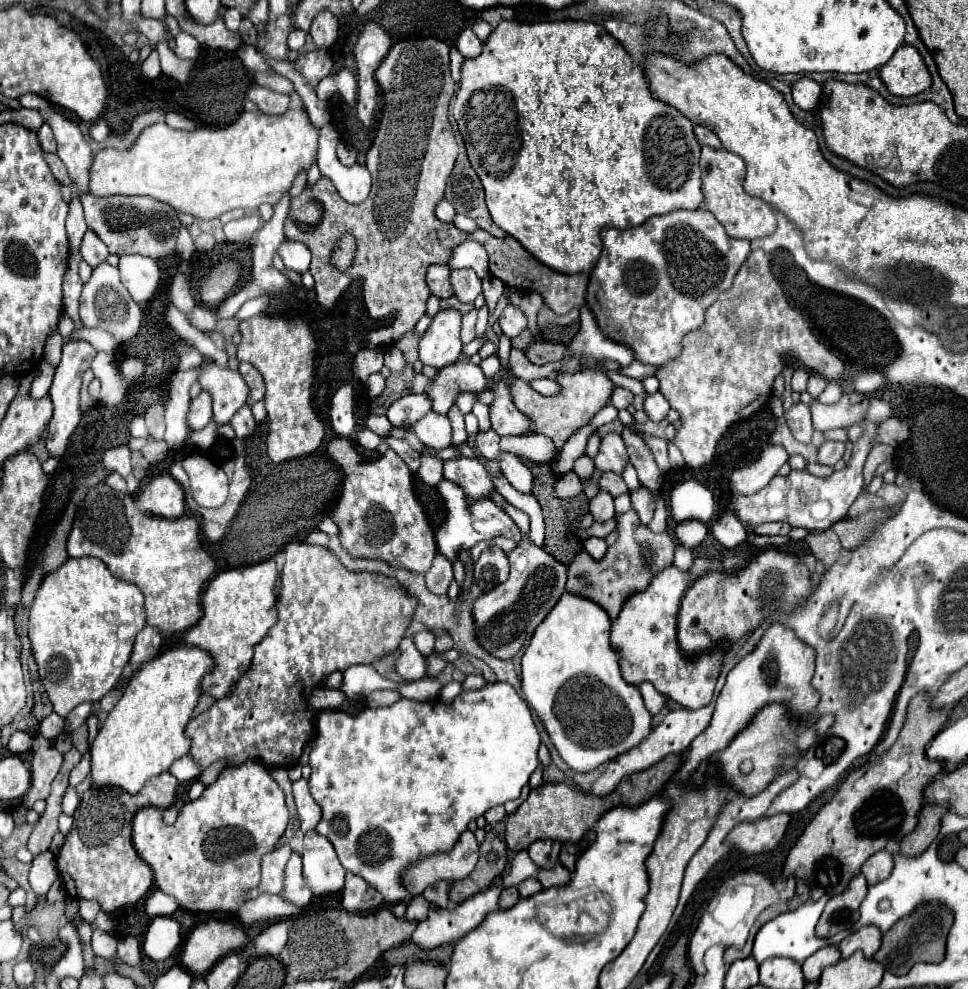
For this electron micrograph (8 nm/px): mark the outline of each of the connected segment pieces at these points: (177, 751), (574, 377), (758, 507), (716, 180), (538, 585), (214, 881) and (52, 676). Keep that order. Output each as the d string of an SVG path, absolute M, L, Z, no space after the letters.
M180 644L134 672L122 698L102 724L92 746L92 786L118 786L138 794L148 778L166 772L172 762L190 750L186 726L202 694L202 678L214 670L208 652Z
M584 370L584 372L558 372L556 382L560 386L560 392L556 396L540 396L534 392L524 380L514 380L510 386L510 394L514 398L514 404L522 414L526 414L532 422L532 432L534 434L544 434L554 442L554 448L560 450L564 442L582 426L586 426L594 414L598 414L606 404L612 394L612 380L598 372L598 370Z
M864 420L862 428L864 434L858 442L854 442L852 458L844 470L832 472L826 478L812 476L806 470L792 470L788 476L774 476L770 484L764 486L760 492L752 496L732 498L736 504L738 518L742 518L750 526L764 524L764 522L786 522L792 528L806 528L810 532L824 532L832 528L836 522L840 522L842 518L846 518L848 508L854 504L854 500L860 496L864 488L862 466L874 446L874 438L878 436L878 424L872 420Z
M704 146L700 156L700 170L702 170L702 182L704 182L704 206L716 216L716 220L724 226L726 234L730 238L746 238L756 240L772 234L776 230L776 216L772 212L772 206L766 204L762 198L750 196L744 192L744 160L738 154L732 154L724 148L714 150Z
M536 546L524 558L524 562L510 562L510 578L486 592L472 604L472 618L478 644L492 654L494 658L508 660L512 658L534 634L538 624L550 614L552 606L560 600L566 586L568 568L554 560L544 548Z
M246 760L242 766L226 768L218 780L206 786L204 794L192 804L184 804L174 824L164 824L162 812L142 808L132 822L132 840L146 864L154 870L156 886L172 894L180 908L196 914L230 912L234 914L246 900L246 892L256 888L260 882L262 856L276 848L288 826L288 808L284 804L284 792L274 782L264 764Z
M68 558L58 570L50 572L36 592L30 608L30 642L38 664L40 680L50 696L54 712L68 716L82 702L98 702L114 688L130 660L136 634L146 626L144 596L136 584L128 584L110 574L98 558Z

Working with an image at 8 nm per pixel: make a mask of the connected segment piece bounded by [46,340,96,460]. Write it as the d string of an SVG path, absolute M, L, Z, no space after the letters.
M66 342L64 344L64 352L62 352L62 362L58 364L58 370L56 370L56 376L54 376L54 382L52 382L52 388L50 388L50 400L52 400L52 406L54 406L54 416L48 424L48 436L46 436L46 448L48 448L48 454L52 458L62 458L64 452L66 452L66 446L68 446L68 440L72 436L72 432L76 430L80 418L82 418L82 412L80 412L80 386L82 386L82 374L90 368L90 362L92 358L96 356L96 350L92 344L88 342Z

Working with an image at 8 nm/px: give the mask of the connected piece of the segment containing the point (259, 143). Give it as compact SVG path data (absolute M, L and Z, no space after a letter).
M306 108L288 110L280 116L268 116L260 110L242 112L236 122L224 128L200 128L194 132L174 130L168 124L154 124L146 128L136 144L126 150L106 148L94 156L90 170L90 192L94 196L150 196L170 204L174 210L186 212L194 218L212 220L224 212L244 208L256 210L260 204L276 204L292 188L300 172L308 172L318 158L318 128L310 122Z

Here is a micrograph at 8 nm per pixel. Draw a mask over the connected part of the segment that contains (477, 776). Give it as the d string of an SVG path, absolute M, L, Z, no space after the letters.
M494 682L494 684L486 684L480 690L464 690L460 692L452 702L444 702L440 698L436 700L428 700L428 702L414 702L408 698L400 698L398 702L394 702L392 706L380 706L380 708L364 708L362 712L358 712L356 716L350 716L342 710L320 710L318 718L314 720L316 726L316 734L310 742L309 765L312 772L310 774L310 792L312 798L320 804L322 808L322 820L316 826L316 832L326 836L332 846L336 848L336 854L342 862L342 866L358 876L362 876L370 886L374 886L376 890L382 892L384 900L394 904L394 902L406 902L410 900L410 894L406 892L406 888L400 884L400 872L426 856L432 856L436 852L448 852L456 840L460 838L460 834L468 828L468 824L472 820L476 820L478 816L482 816L486 810L504 804L508 800L514 800L520 796L522 788L528 784L532 772L538 766L538 746L540 746L540 736L536 730L536 724L532 720L530 708L528 704L518 696L518 692L506 684L506 682Z

